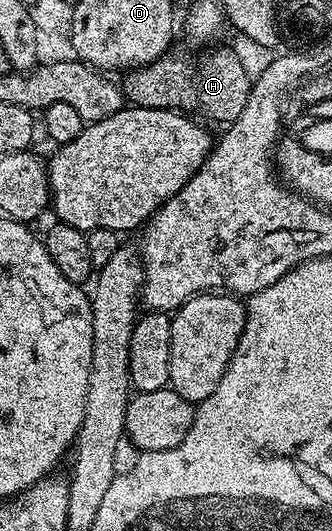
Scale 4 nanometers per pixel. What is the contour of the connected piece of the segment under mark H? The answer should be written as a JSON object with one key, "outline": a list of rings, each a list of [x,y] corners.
{"outline":[[[220,48],[217,52],[209,54],[205,60],[196,61],[194,57],[187,56],[184,52],[169,51],[167,54],[159,56],[154,62],[143,64],[140,68],[131,69],[128,76],[122,80],[124,98],[129,105],[138,108],[170,108],[173,110],[192,110],[197,108],[200,112],[205,112],[212,120],[217,120],[220,126],[227,126],[242,114],[242,109],[246,107],[246,100],[250,98],[253,77],[248,76],[248,68],[231,52],[228,48]]]}

